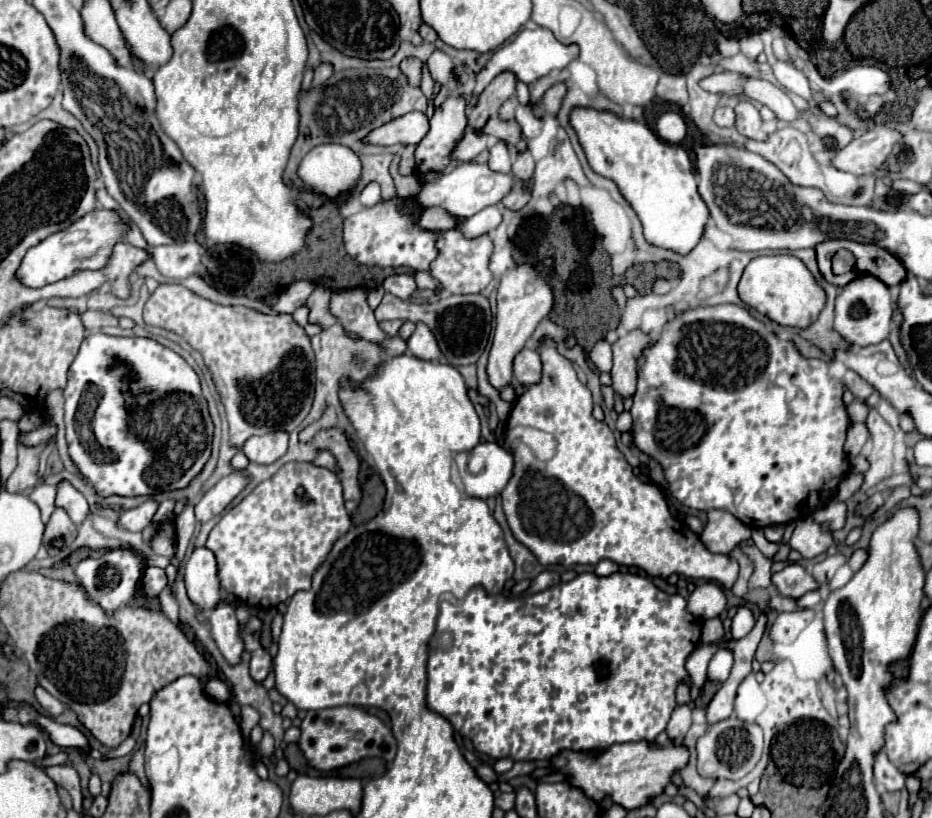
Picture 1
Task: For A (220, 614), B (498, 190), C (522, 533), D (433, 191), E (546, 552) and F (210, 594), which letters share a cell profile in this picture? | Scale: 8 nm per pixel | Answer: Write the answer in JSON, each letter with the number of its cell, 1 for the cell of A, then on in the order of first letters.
{"A":1,"B":2,"C":3,"D":2,"E":3,"F":4}

